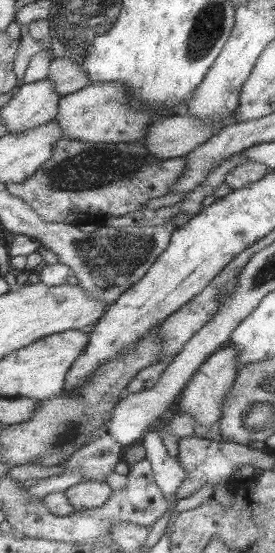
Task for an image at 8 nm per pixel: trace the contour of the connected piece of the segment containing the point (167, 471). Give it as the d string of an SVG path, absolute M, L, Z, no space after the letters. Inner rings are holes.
M153 426L144 440L148 449L147 459L153 464L159 486L163 489L163 496L167 498L173 508L179 501L177 491L187 480L188 472L179 458L169 456L169 450L161 438L161 432Z

